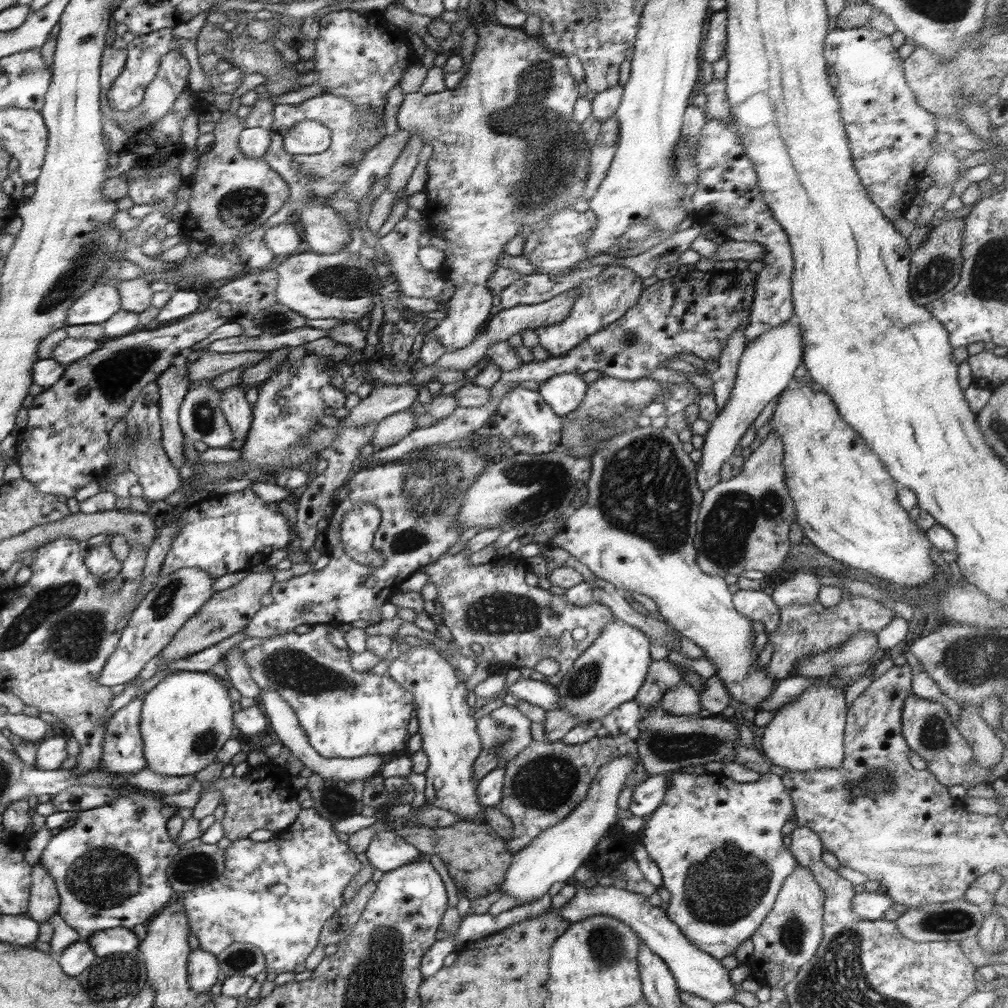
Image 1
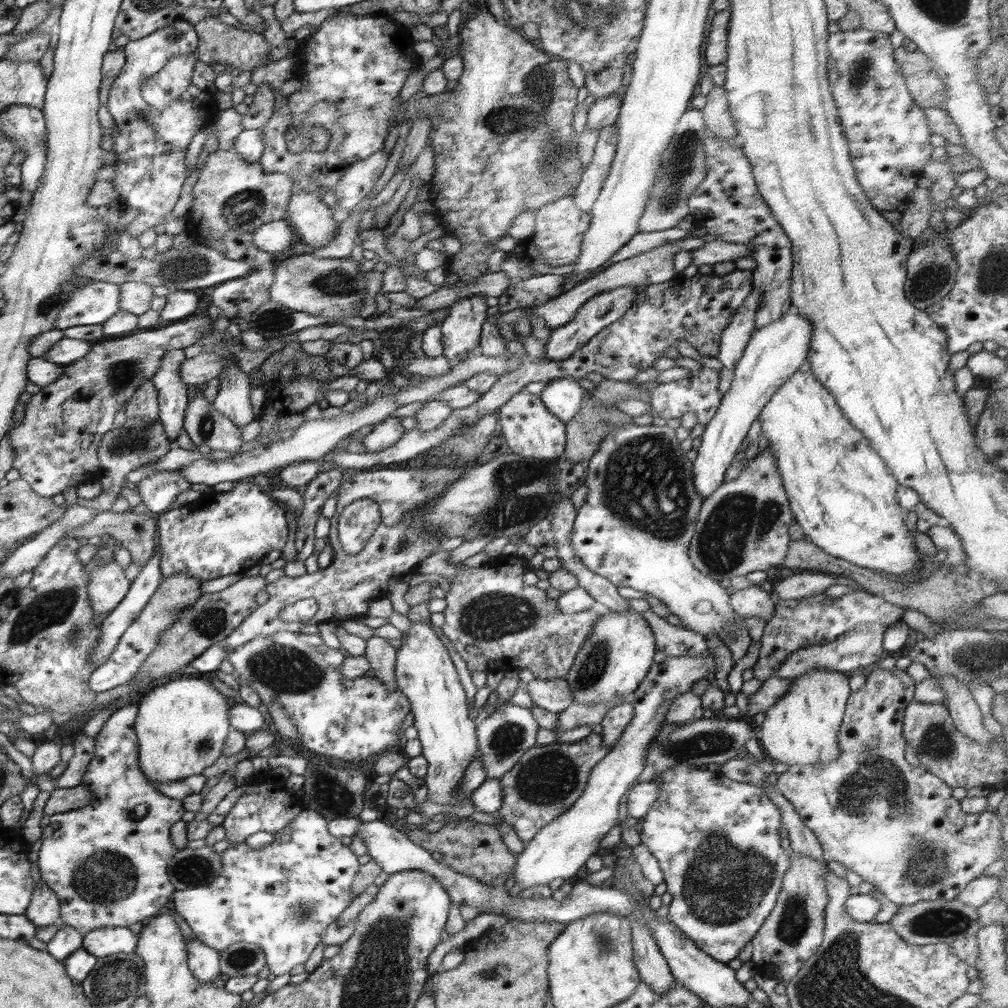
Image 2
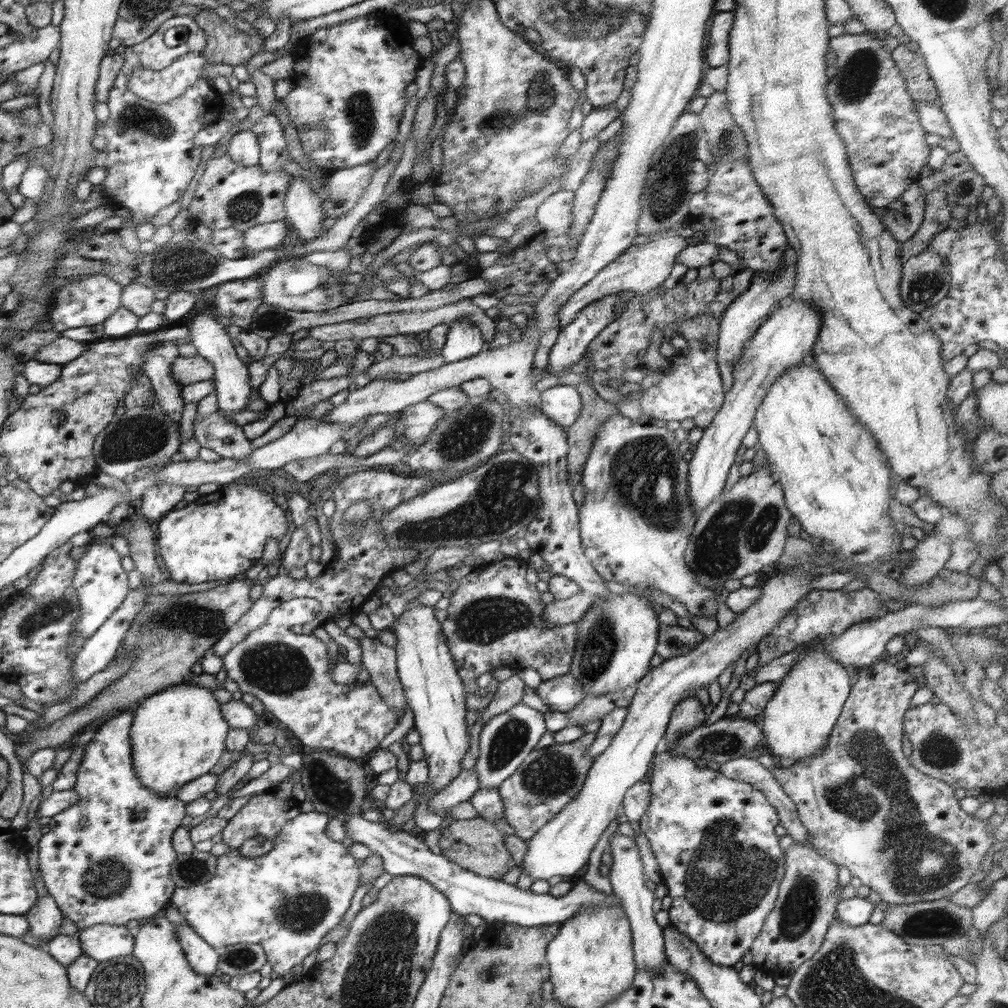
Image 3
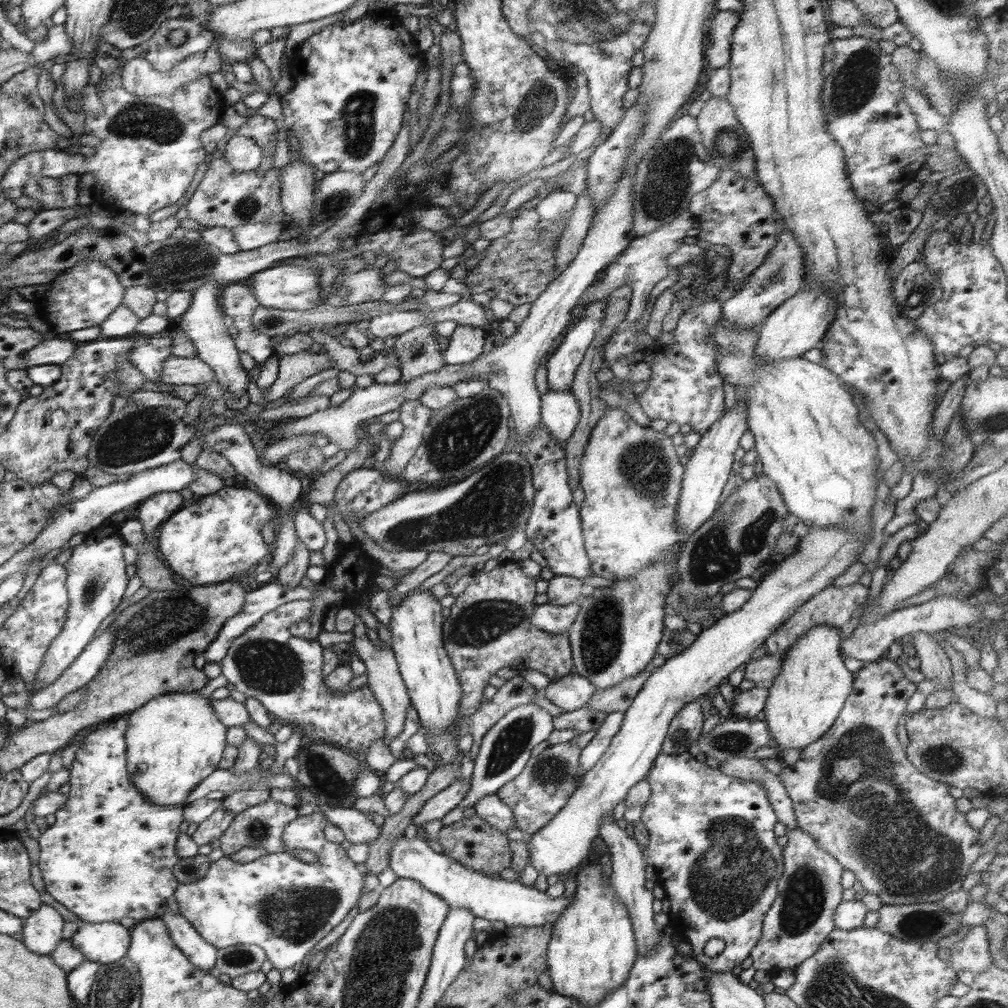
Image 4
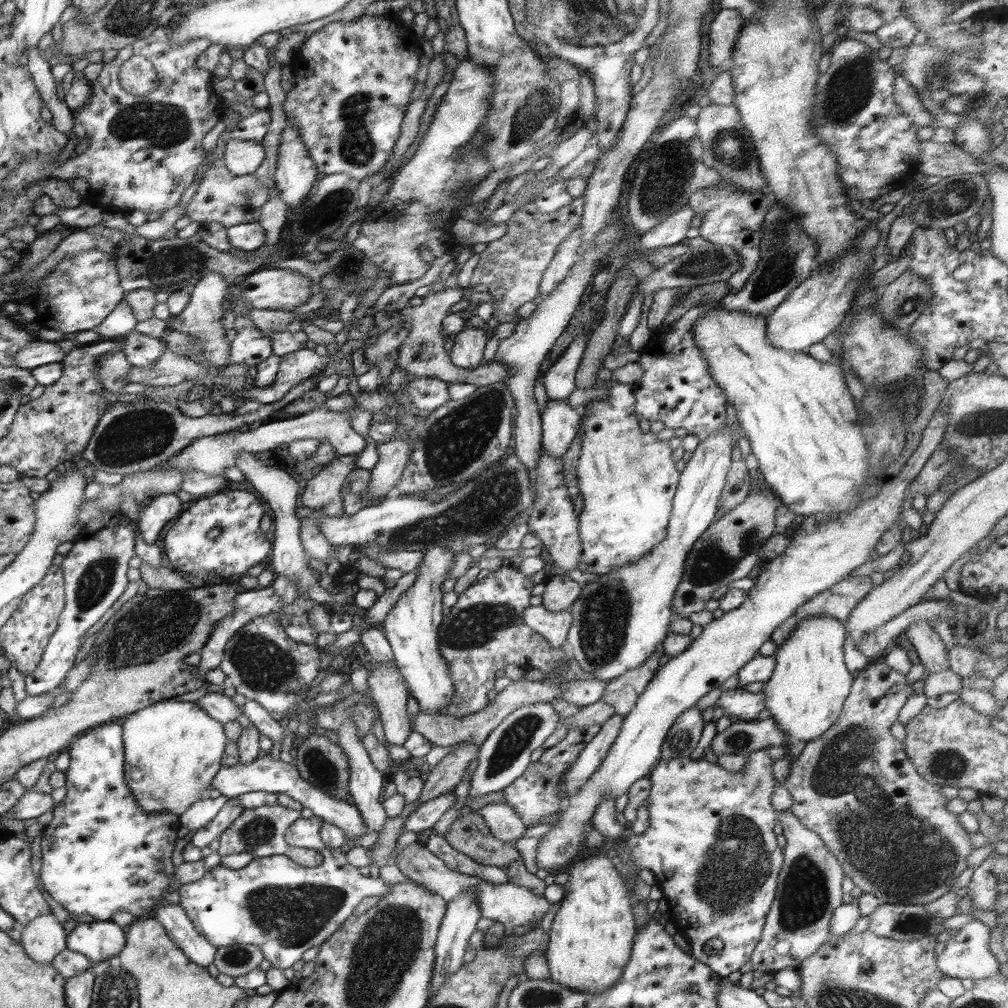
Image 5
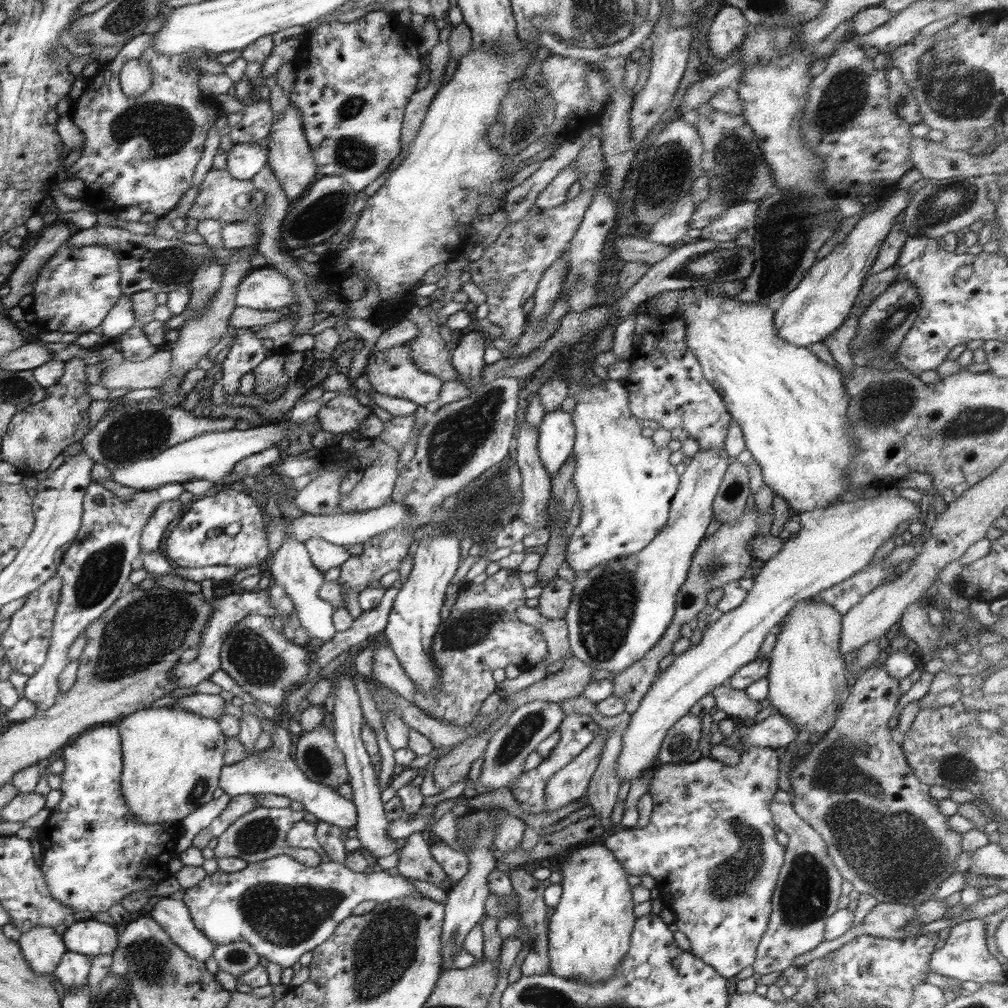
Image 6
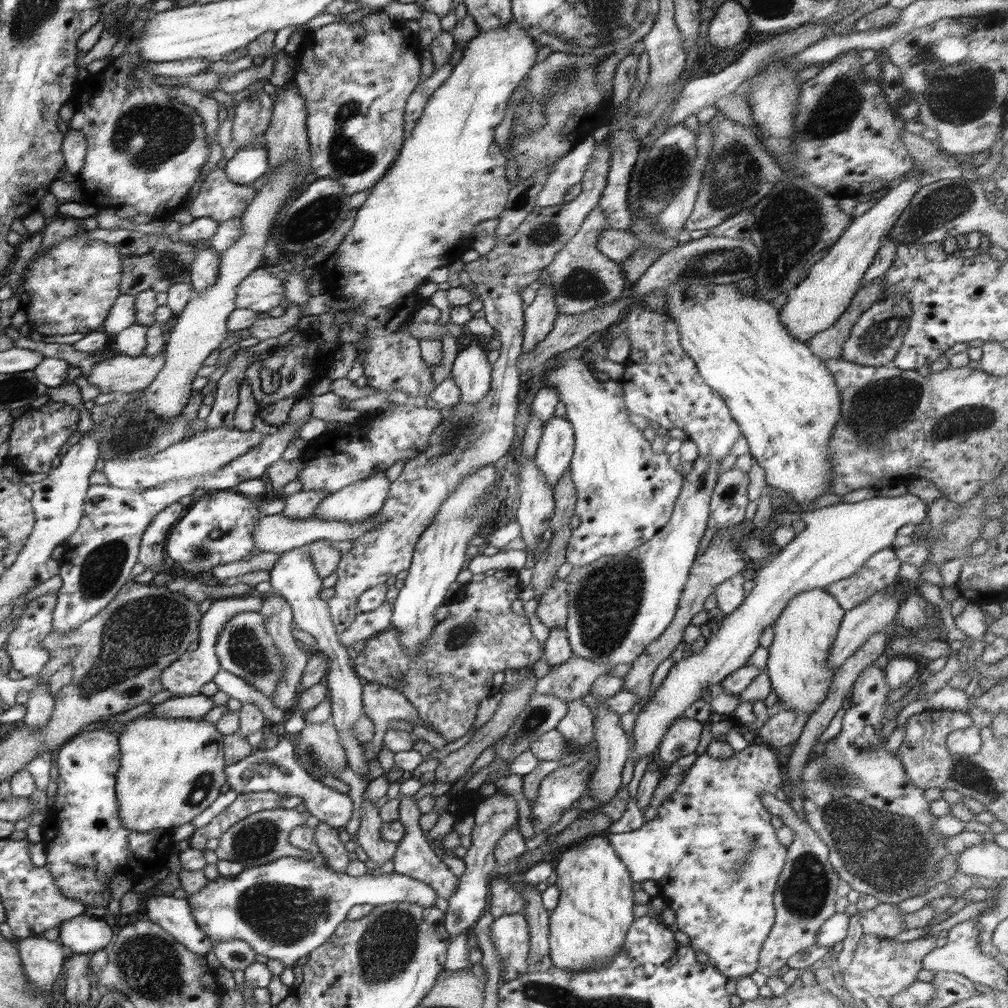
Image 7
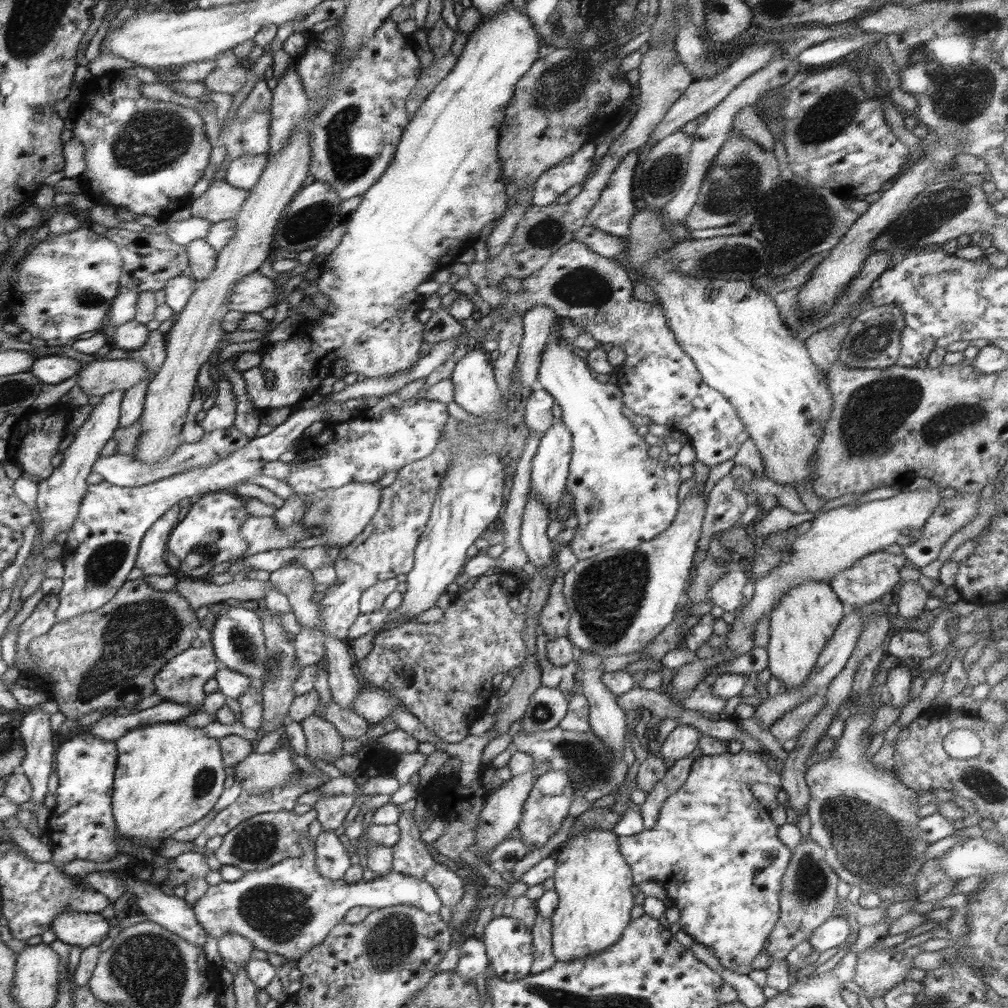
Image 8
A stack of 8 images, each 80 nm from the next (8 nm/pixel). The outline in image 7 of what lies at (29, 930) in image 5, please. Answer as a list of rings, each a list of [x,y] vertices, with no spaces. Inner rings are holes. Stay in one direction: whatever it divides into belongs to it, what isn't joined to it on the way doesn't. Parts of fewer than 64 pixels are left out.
[[[42,935],[18,940],[25,973],[37,995],[52,994],[52,984],[62,972],[63,946]]]

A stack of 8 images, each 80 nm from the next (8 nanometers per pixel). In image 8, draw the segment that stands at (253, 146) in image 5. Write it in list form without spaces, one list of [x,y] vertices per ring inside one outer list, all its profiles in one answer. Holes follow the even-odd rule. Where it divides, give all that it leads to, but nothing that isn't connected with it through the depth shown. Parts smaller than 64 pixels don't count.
[[[243,154],[242,157],[232,159],[225,166],[226,182],[232,186],[240,187],[240,190],[251,191],[257,185],[262,172],[265,171],[269,156],[264,154]]]

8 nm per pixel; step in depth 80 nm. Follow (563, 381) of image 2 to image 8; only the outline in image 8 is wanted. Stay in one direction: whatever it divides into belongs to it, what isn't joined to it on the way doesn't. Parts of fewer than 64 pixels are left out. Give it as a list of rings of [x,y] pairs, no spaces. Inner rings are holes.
[[[559,420],[542,436],[531,463],[531,490],[555,512],[567,487],[572,457],[570,430]]]

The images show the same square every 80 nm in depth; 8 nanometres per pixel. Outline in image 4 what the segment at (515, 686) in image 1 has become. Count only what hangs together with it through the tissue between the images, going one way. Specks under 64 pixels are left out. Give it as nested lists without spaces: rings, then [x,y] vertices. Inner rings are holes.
[[[571,672],[550,682],[544,690],[544,696],[558,708],[572,712],[583,708],[596,691],[590,680]]]

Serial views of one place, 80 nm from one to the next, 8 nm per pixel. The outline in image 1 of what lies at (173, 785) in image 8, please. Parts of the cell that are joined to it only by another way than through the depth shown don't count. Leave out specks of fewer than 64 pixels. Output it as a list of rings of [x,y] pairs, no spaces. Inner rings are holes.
[[[174,672],[146,693],[143,705],[143,742],[148,742],[148,762],[152,762],[147,768],[161,775],[186,776],[206,769],[236,728],[228,684],[211,672]]]

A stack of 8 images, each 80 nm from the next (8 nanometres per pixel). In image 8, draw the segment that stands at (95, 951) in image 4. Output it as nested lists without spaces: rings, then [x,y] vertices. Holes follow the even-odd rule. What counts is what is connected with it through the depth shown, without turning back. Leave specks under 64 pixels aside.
[[[64,911],[52,922],[51,929],[57,940],[84,950],[100,945],[110,924],[99,913]]]

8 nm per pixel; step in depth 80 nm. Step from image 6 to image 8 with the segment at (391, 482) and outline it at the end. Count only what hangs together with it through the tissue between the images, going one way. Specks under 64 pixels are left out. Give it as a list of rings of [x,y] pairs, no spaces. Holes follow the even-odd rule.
[[[350,483],[340,488],[328,488],[314,494],[304,494],[301,497],[307,507],[303,519],[296,526],[302,526],[310,538],[326,538],[324,548],[335,553],[339,548],[350,545],[350,542],[362,534],[370,519],[377,513],[381,501],[382,487],[376,483]]]

